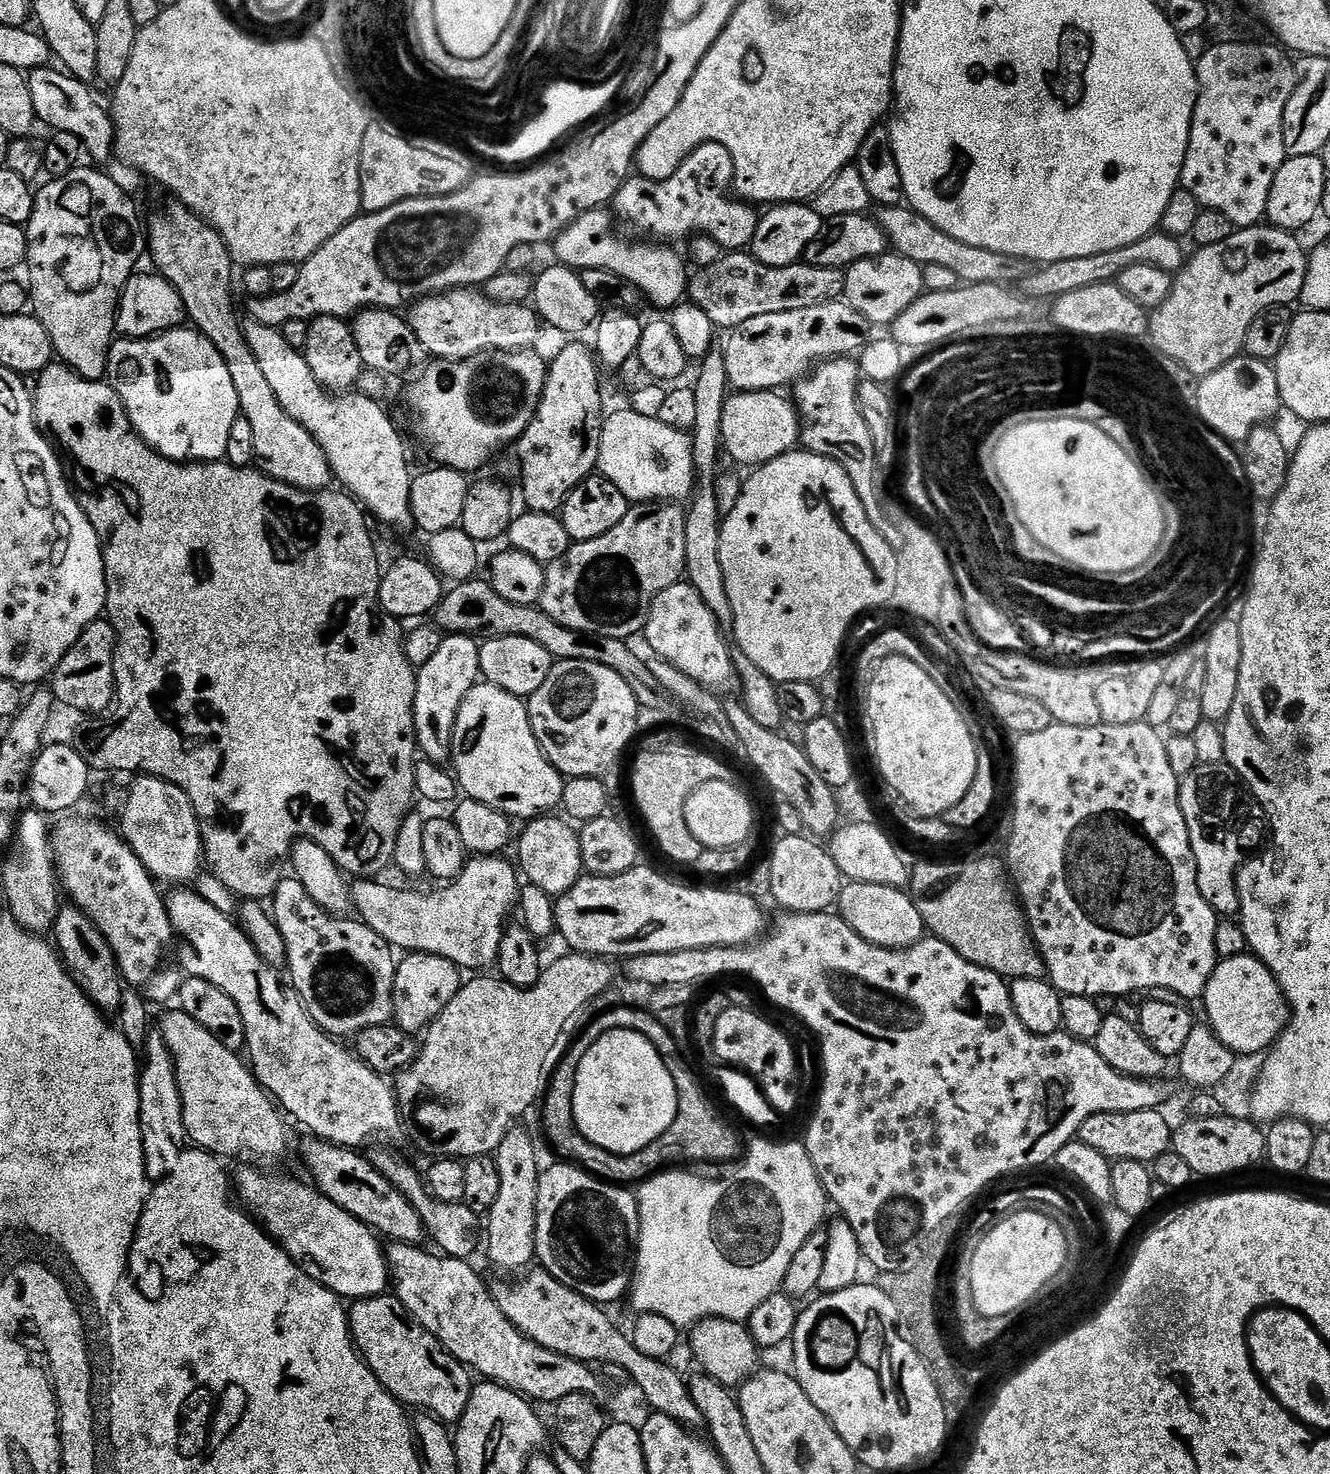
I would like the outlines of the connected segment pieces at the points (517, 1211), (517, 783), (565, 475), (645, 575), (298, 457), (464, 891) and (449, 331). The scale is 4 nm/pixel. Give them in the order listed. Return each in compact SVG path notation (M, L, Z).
M512 1128L496 1147L498 1198L486 1214L488 1256L496 1267L506 1272L516 1272L533 1263L536 1254L536 1207L542 1169L538 1166L537 1141L532 1141L531 1134L522 1129Z
M477 682L466 694L454 722L450 764L459 791L467 799L482 802L513 821L527 822L560 808L565 777L548 761L538 738L534 738L527 703L498 686Z
M580 342L566 345L550 360L538 410L518 441L520 492L527 511L559 513L568 495L597 471L606 419L600 372L602 368L595 351Z
M676 502L632 504L626 518L622 518L614 530L606 530L602 538L573 543L562 558L545 567L544 592L540 595L539 607L575 632L627 641L631 641L632 636L639 637L648 621L654 598L658 598L662 590L681 583L685 575L687 518L685 509L680 507Z
M171 203L149 218L146 252L156 263L155 271L165 276L174 290L178 290L191 327L201 332L215 346L218 354L222 354L238 393L241 415L249 419L254 439L255 467L283 484L304 491L325 491L334 480L329 460L306 428L282 409L270 382L259 369L258 360L250 346L246 346L242 316L236 313L236 304L232 301L234 261L226 242L222 242L218 230L211 228L187 206Z
M503 855L469 859L459 878L441 887L441 892L403 892L379 884L376 878L360 878L351 885L352 907L355 915L393 949L429 952L454 962L461 970L488 970L496 963L508 915L513 915L522 887L517 865L504 859Z
M454 288L438 296L423 296L407 309L406 319L417 336L419 347L436 360L465 360L483 352L522 352L533 347L542 321L527 303L498 304L483 291Z

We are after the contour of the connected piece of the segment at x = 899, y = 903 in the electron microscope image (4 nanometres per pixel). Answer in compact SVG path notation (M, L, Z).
M874 882L845 883L840 891L838 914L860 937L874 946L909 948L925 939L926 929L918 906L905 889L874 886Z

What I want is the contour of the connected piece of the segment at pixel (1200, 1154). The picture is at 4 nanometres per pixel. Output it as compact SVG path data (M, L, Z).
M1231 1114L1215 1116L1214 1118L1188 1118L1181 1128L1177 1127L1172 1134L1172 1148L1182 1156L1183 1161L1197 1176L1228 1176L1231 1172L1240 1172L1251 1164L1265 1159L1265 1133L1259 1132L1257 1125L1251 1119L1235 1120Z

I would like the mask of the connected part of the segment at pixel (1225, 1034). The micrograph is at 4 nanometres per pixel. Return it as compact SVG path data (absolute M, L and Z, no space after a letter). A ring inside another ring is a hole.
M1255 954L1220 960L1204 991L1203 1004L1208 1011L1207 1023L1216 1031L1218 1038L1222 1038L1222 1042L1226 1042L1226 1046L1230 1046L1230 1050L1241 1057L1252 1056L1255 1052L1267 1053L1268 1049L1280 1039L1290 1015L1288 1000L1276 980L1276 975Z

